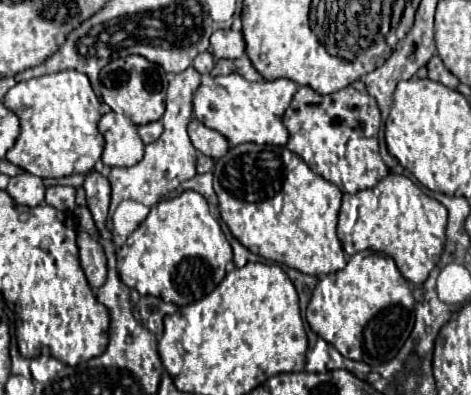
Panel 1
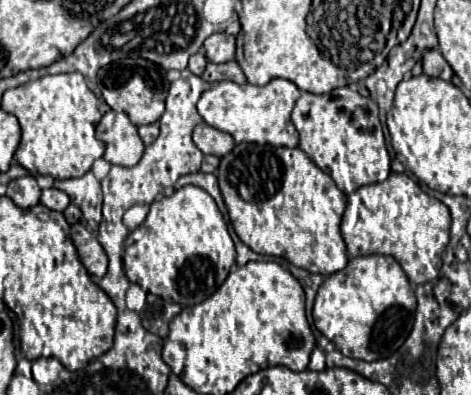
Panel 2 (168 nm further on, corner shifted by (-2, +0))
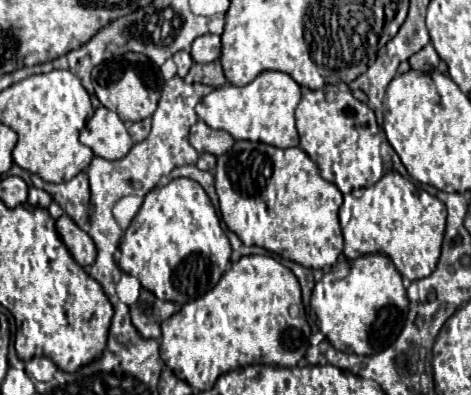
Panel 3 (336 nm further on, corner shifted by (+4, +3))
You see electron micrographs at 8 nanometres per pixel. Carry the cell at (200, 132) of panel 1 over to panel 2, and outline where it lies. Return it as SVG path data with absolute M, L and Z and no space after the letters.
M206 123L196 125L194 143L204 155L216 155L216 157L224 157L234 149L234 139L228 133L218 131Z

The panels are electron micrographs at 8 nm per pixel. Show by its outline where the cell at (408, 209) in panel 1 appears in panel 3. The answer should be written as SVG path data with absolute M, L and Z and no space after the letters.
M388 172L374 186L343 196L339 223L346 258L354 260L364 254L380 252L396 264L404 278L420 280L430 276L438 264L446 226L446 206L398 172Z

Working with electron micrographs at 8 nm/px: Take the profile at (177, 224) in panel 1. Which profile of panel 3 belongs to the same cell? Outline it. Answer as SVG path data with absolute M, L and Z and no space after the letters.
M174 178L166 186L154 188L146 194L142 208L124 232L124 244L120 246L120 252L122 272L136 276L140 284L156 298L170 300L174 304L186 304L210 292L224 274L226 260L230 264L230 242L220 226L216 210L204 188L190 178Z

